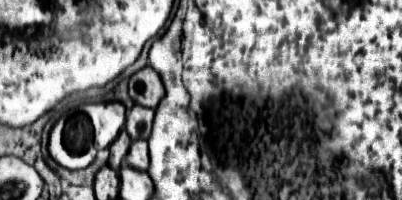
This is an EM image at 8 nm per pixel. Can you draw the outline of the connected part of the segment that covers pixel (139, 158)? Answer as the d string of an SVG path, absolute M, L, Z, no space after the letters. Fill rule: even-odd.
M136 140L132 142L126 158L124 158L124 164L134 168L134 170L140 170L140 172L146 172L150 162L148 162L148 144L144 140Z

